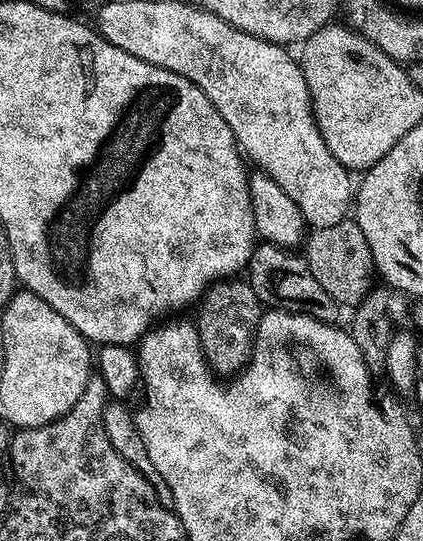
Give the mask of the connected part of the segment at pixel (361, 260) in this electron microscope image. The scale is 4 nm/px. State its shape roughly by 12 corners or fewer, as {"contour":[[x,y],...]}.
{"contour":[[356,220],[313,229],[303,256],[337,305],[374,288]]}

